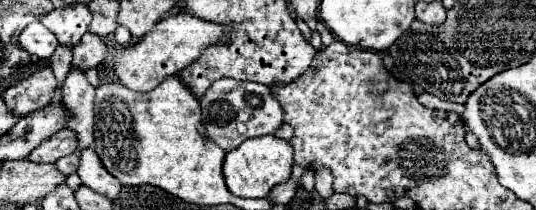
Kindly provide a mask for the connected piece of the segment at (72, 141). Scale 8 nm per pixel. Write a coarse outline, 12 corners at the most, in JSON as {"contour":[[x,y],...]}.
{"contour":[[70,130],[56,132],[42,142],[28,160],[52,164],[76,152],[76,136]]}

